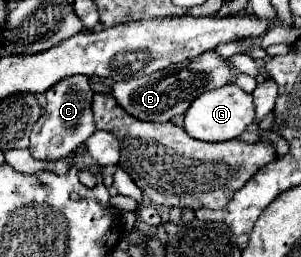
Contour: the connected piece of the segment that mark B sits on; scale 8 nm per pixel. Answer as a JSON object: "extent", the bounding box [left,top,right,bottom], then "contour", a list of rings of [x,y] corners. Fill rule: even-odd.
{"extent":[113,50,231,122],"contour":[[[213,50],[209,54],[199,54],[193,62],[181,62],[181,66],[169,66],[169,70],[159,70],[149,78],[133,78],[127,82],[113,84],[113,96],[121,108],[125,108],[131,116],[149,122],[169,122],[177,114],[185,114],[191,102],[209,90],[225,86],[231,82],[231,68],[225,60],[221,60]]]}

